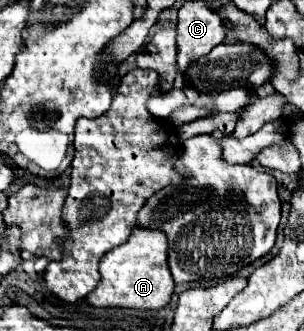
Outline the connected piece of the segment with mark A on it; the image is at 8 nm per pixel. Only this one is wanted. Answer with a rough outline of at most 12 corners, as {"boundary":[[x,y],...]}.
{"boundary":[[135,228],[99,262],[91,306],[169,304],[167,234]]}

